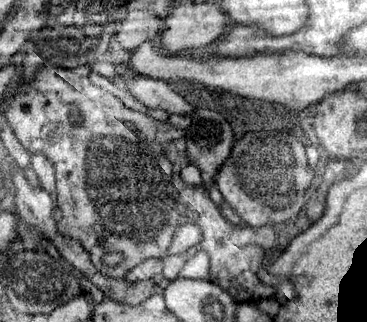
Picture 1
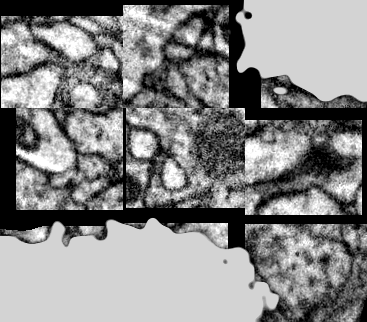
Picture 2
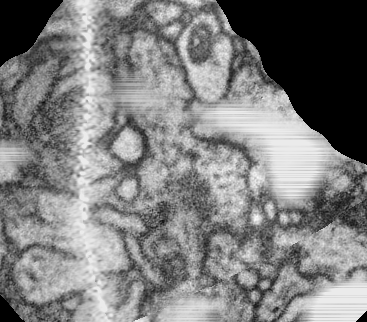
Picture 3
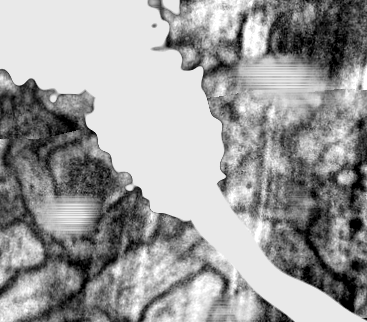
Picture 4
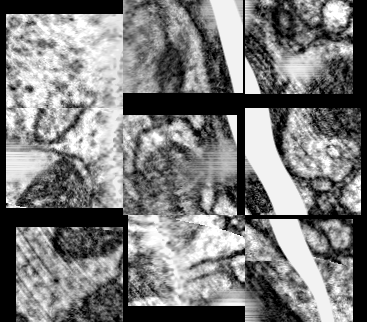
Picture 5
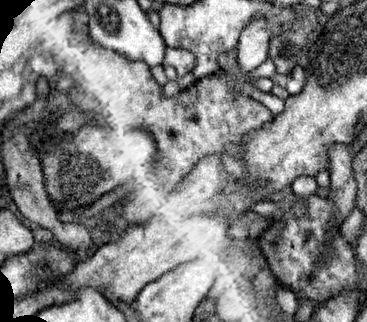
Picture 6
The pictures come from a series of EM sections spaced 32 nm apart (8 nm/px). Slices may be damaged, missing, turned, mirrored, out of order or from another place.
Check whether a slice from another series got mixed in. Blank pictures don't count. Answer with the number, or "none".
5

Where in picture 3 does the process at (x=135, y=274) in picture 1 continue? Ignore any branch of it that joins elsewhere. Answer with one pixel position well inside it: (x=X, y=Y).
(x=207, y=131)

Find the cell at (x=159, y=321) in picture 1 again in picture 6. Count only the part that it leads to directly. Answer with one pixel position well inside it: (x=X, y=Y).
(x=210, y=28)

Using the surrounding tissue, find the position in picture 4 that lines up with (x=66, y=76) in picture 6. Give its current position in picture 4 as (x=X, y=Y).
(x=29, y=91)

